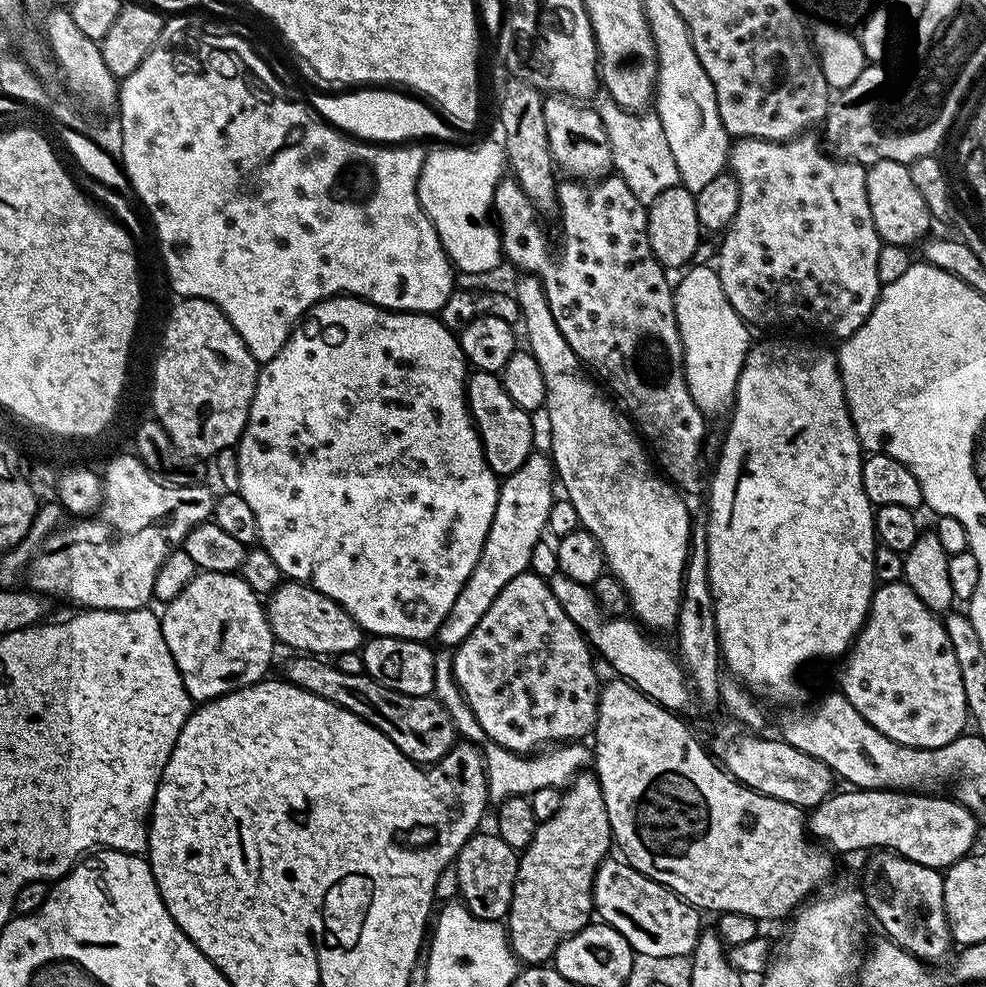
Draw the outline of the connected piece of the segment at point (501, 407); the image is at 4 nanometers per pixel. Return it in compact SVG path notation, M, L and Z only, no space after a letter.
M476 370L467 377L467 406L475 424L476 432L480 438L480 444L484 448L484 461L490 466L490 470L497 478L503 478L514 474L526 462L526 458L533 455L532 448L532 420L533 417L526 410L522 410L506 394L504 384L499 375L494 372Z

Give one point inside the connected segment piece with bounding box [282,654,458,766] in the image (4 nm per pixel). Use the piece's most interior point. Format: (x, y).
(418, 726)

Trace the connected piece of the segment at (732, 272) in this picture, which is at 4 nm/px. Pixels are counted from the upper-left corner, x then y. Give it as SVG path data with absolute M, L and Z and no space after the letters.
M801 134L792 140L763 140L741 136L731 145L727 167L738 182L740 201L738 214L734 214L731 224L723 233L724 241L720 244L720 253L716 256L714 270L718 274L720 285L730 306L741 316L745 324L773 328L776 332L797 332L800 336L837 336L837 341L843 342L866 322L866 318L874 310L876 299L880 296L882 285L878 278L878 250L882 241L880 235L876 233L874 218L870 214L870 202L866 190L868 174L865 165L839 159L829 154L821 141L820 144L812 134Z

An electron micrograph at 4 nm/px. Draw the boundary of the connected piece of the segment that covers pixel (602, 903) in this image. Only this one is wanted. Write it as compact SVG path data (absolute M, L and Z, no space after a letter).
M612 859L601 860L592 878L592 903L595 915L603 923L618 930L618 934L622 934L622 938L626 938L626 942L630 942L632 951L637 957L649 956L652 960L668 960L671 956L691 957L702 931L701 909L695 908L693 904L689 904L687 900L683 900L666 886L646 878L646 874L634 870L623 859Z

